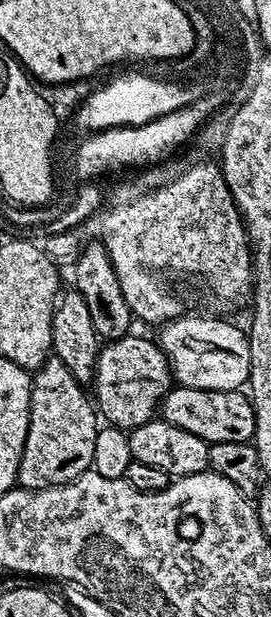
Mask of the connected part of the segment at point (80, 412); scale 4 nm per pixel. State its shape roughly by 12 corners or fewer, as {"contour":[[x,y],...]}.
{"contour":[[64,362],[32,381],[18,483],[61,487],[94,461],[100,427]]}

